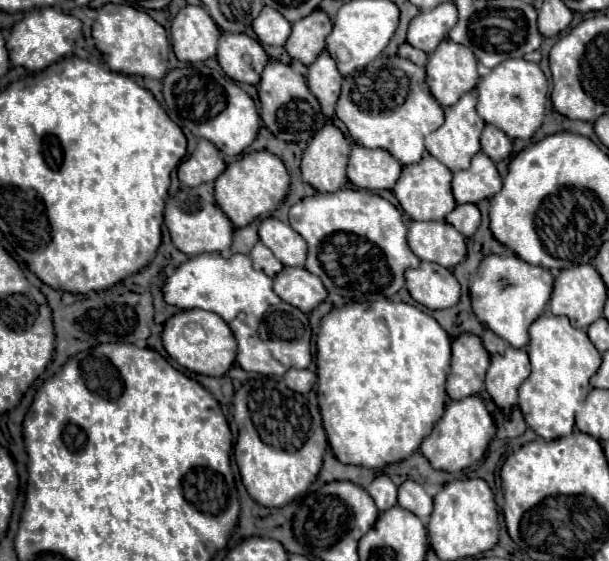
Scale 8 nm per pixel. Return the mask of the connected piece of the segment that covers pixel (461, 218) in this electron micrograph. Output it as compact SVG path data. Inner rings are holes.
M466 203L466 205L458 205L452 213L446 215L446 221L456 227L464 237L472 237L474 231L480 225L480 211L476 205Z

